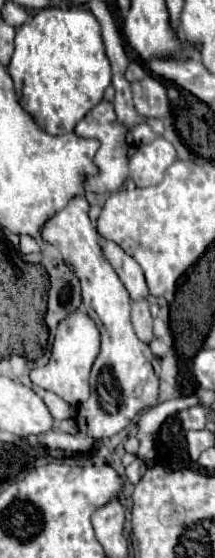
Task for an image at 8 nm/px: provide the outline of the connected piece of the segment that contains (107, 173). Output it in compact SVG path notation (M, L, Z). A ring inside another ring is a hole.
M102 100L100 104L96 104L76 126L76 134L82 138L96 138L102 142L94 162L100 168L100 174L96 176L96 180L86 180L86 190L104 194L104 192L116 192L124 180L128 178L128 150L130 150L130 130L126 126L122 126L116 120L114 114L114 106L108 100Z

